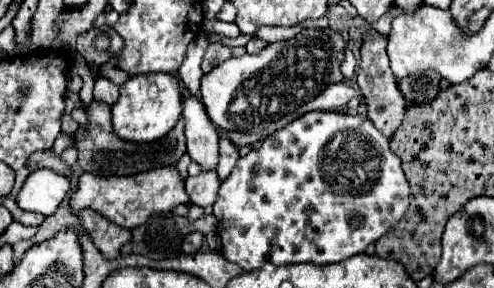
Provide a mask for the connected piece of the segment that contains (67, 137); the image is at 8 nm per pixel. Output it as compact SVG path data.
M61 132L61 134L57 136L57 140L55 140L55 144L53 144L51 152L53 152L55 156L59 156L63 150L67 150L67 148L71 148L71 146L73 146L73 138L71 138L71 134Z

